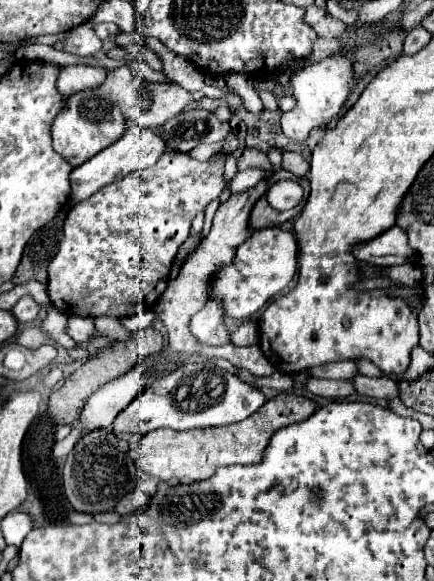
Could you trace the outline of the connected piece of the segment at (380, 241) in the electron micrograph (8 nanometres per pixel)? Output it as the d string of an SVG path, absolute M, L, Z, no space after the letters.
M398 226L388 228L388 232L384 230L382 234L378 234L368 242L356 244L350 250L350 254L360 262L368 262L376 266L394 266L394 264L414 262L414 256L412 256L414 252L408 246L406 232Z

